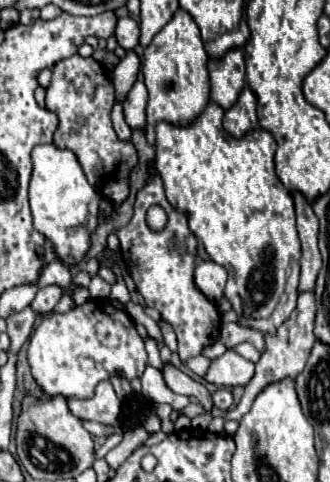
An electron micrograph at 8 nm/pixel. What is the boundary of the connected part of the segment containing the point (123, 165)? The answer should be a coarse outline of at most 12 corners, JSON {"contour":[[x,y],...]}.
{"contour":[[101,63],[53,65],[47,107],[57,147],[117,209],[133,143],[111,123],[115,89]]}

